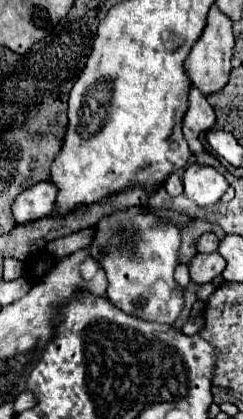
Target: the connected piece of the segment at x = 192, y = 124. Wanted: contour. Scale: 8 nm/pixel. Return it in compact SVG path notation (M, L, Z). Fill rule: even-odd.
M194 85L190 87L188 103L190 103L190 107L182 119L182 133L188 141L190 151L200 153L204 149L200 143L200 133L214 127L216 115L214 115L212 105L206 101L206 95L202 91L198 91Z

